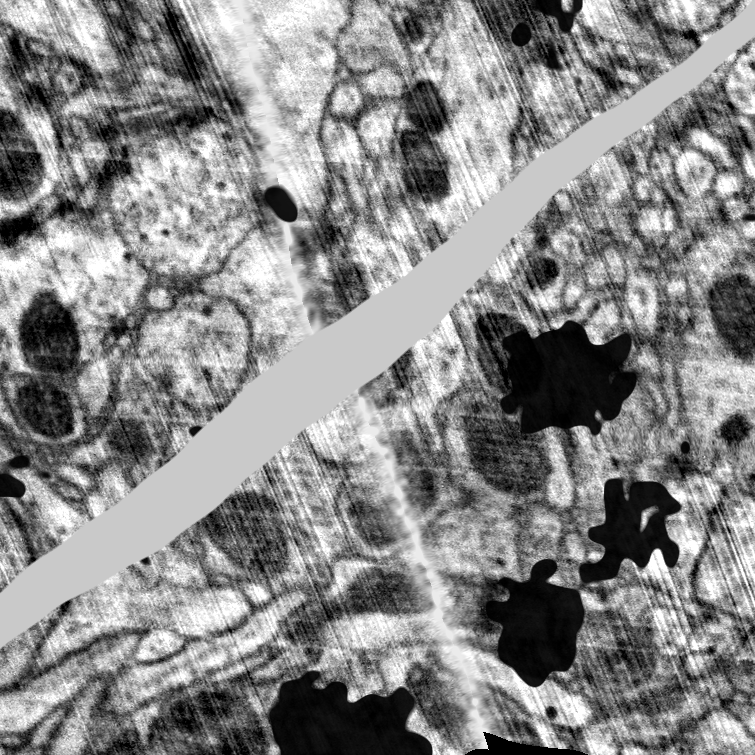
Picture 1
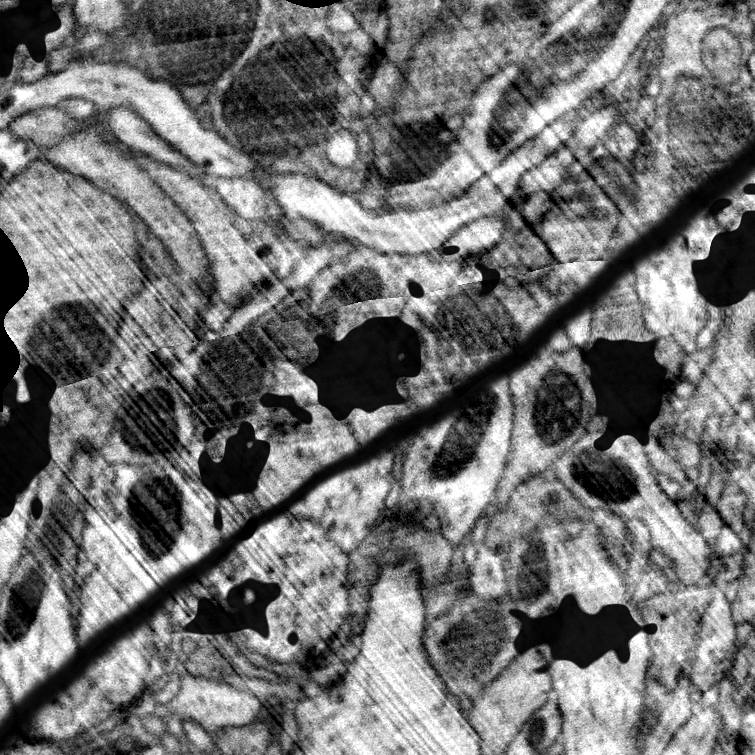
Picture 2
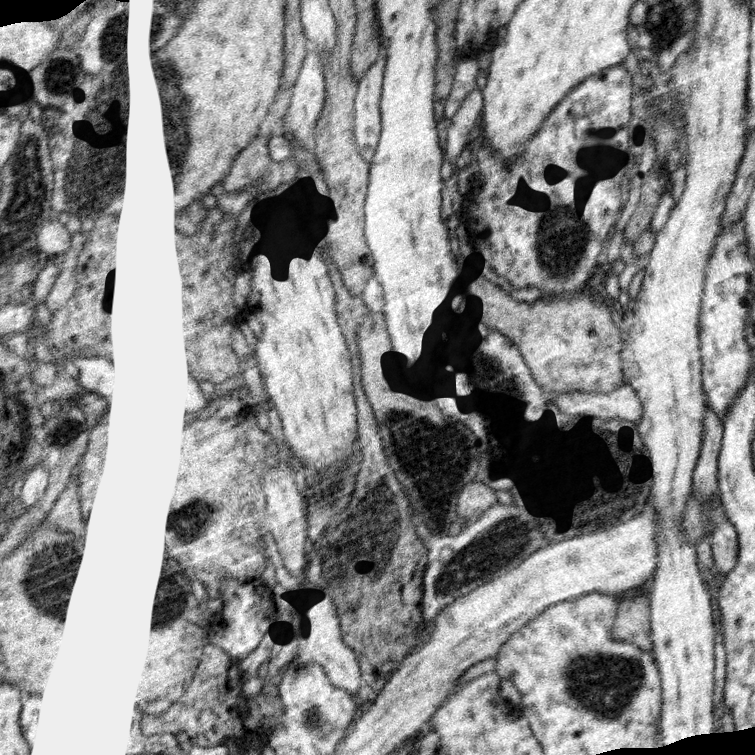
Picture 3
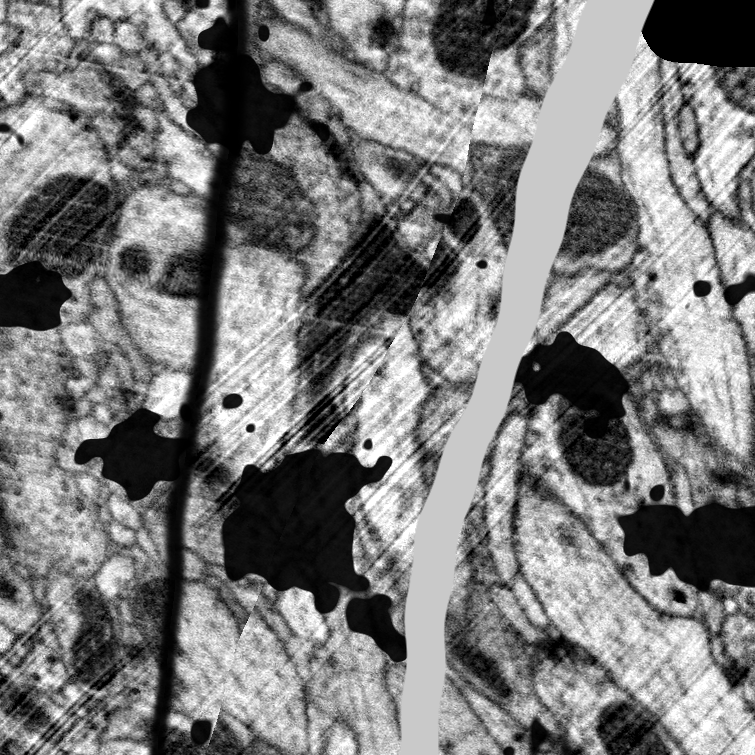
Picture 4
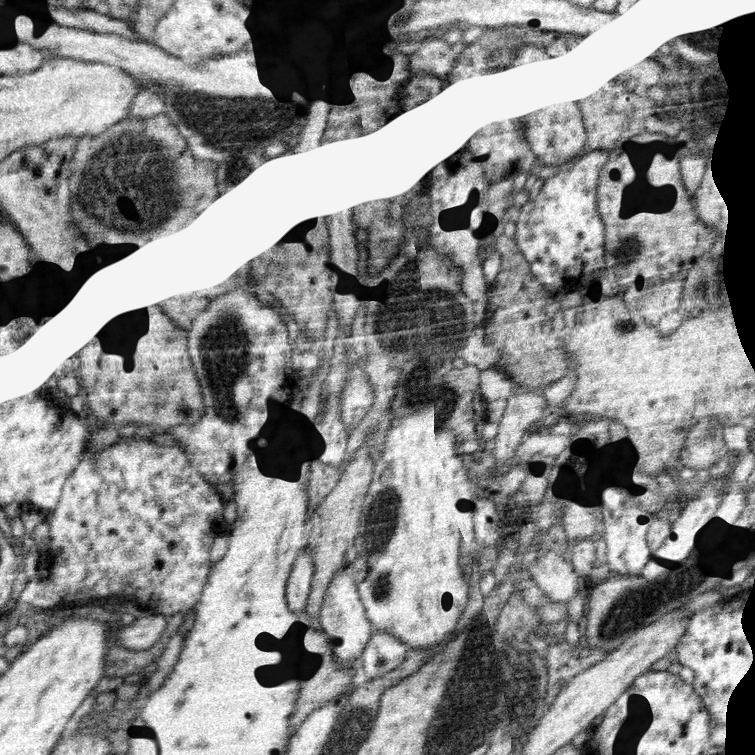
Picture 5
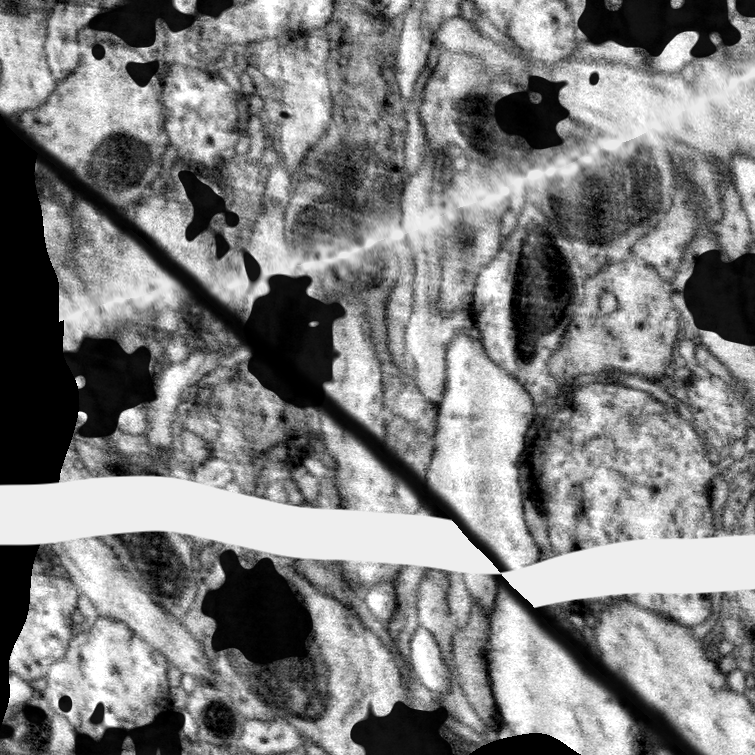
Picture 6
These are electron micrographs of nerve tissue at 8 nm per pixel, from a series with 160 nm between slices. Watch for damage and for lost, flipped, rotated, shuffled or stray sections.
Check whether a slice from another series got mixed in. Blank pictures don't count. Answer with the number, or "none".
none

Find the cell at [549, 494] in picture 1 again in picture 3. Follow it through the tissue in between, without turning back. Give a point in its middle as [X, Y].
[320, 636]

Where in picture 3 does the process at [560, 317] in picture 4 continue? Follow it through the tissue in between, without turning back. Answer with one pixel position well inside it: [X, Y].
[625, 403]

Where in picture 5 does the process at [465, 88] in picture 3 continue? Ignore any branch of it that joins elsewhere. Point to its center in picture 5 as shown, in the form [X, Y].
[147, 629]

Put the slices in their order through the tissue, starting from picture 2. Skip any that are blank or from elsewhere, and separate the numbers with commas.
2, 1, 5, 6, 3, 4

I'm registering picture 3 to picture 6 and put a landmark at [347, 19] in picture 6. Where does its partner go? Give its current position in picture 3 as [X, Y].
[374, 674]

